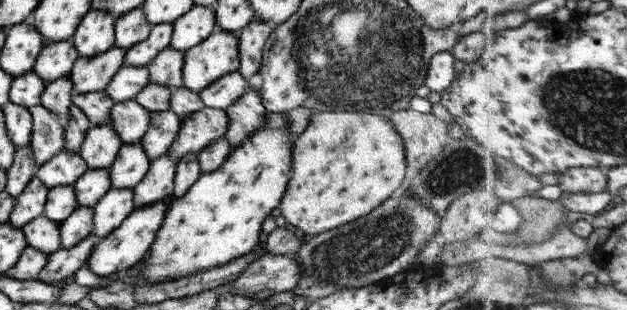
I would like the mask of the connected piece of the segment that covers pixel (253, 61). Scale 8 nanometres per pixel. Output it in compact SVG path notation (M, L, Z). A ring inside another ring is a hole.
M254 17L236 33L239 56L237 72L242 79L248 80L259 70L262 46L272 31L271 25Z

